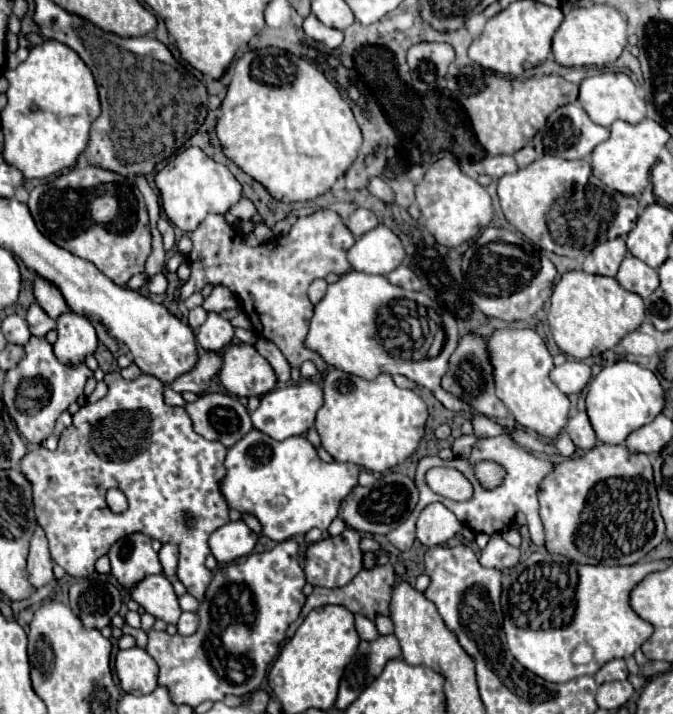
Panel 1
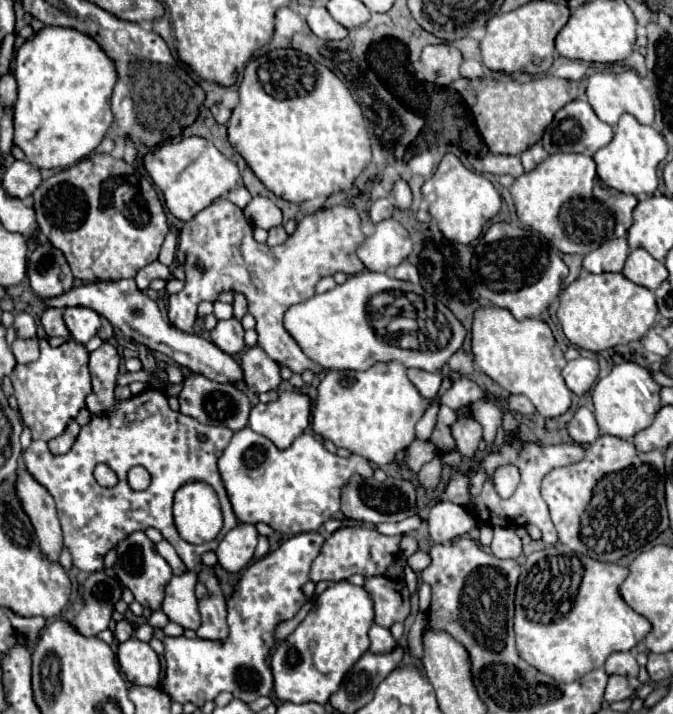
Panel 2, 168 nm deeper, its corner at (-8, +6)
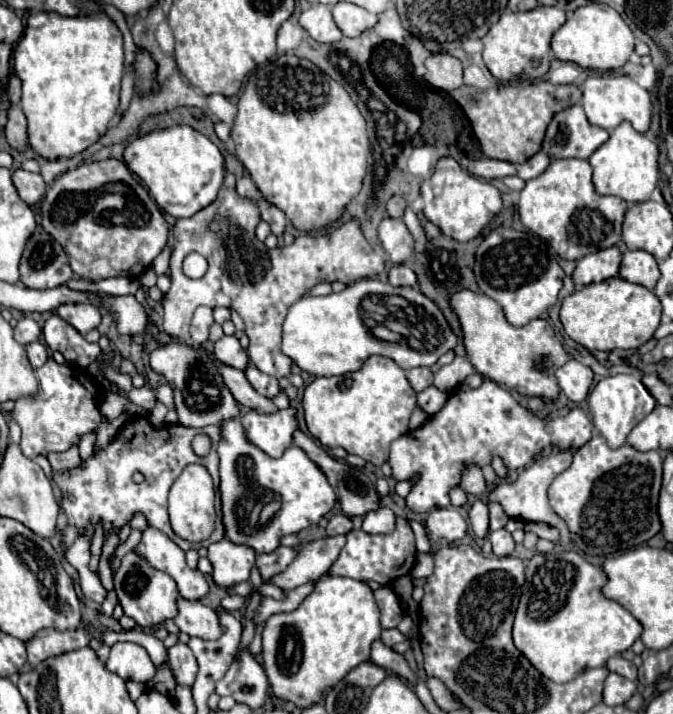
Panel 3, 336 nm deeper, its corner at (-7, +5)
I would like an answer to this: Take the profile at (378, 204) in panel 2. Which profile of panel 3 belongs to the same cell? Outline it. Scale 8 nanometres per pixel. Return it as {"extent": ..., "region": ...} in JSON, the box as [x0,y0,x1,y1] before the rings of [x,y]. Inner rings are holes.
{"extent":[385,196,407,218],"region":[[[393,196],[393,198],[387,200],[387,204],[385,204],[385,212],[387,212],[389,218],[401,218],[405,206],[407,206],[407,202],[405,202],[401,196]]]}

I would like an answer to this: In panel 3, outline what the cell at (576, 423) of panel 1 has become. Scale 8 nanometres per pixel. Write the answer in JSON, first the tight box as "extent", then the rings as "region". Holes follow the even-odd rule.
{"extent":[389,378,593,512],"region":[[[485,378],[475,390],[459,386],[455,394],[449,396],[447,404],[425,426],[397,438],[391,444],[389,466],[395,480],[407,480],[413,474],[421,476],[405,500],[413,512],[429,512],[431,508],[451,504],[449,490],[459,484],[461,470],[471,462],[485,466],[493,456],[501,456],[507,468],[521,468],[549,444],[565,450],[577,450],[589,442],[591,436],[593,422],[581,408],[573,408],[567,416],[545,422],[521,408],[509,390]]]}

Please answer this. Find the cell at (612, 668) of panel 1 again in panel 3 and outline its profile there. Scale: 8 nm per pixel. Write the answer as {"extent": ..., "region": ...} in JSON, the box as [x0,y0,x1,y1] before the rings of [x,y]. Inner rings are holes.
{"extent":[607,656,637,682],"region":[[[613,656],[613,658],[609,658],[609,660],[607,660],[607,670],[609,670],[609,672],[617,672],[617,674],[621,674],[621,676],[633,680],[633,682],[637,680],[637,668],[635,668],[635,664],[629,662],[629,660],[625,660],[623,656]]]}

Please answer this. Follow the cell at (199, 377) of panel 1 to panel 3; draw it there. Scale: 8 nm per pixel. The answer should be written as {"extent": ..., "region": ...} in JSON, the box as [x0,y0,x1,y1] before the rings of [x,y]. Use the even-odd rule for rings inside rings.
{"extent":[157,384,175,410],"region":[[[161,384],[161,386],[157,388],[157,400],[163,402],[169,410],[175,408],[175,406],[173,406],[173,390],[171,390],[169,384]]]}

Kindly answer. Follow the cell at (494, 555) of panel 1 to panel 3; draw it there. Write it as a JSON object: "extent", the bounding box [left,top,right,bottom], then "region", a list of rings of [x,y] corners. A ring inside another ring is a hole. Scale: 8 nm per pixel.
{"extent":[489,530,515,556],"region":[[[497,530],[489,534],[489,540],[493,544],[493,554],[495,556],[511,556],[515,550],[513,536],[507,530]]]}

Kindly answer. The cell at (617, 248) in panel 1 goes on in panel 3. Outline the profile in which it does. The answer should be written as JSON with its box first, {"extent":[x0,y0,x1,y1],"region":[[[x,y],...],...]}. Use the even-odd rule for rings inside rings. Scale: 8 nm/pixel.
{"extent":[573,246,621,286],"region":[[[619,246],[603,248],[595,254],[589,254],[577,262],[577,268],[573,272],[573,282],[577,286],[585,286],[591,282],[601,282],[605,278],[619,274],[621,264],[621,250]]]}

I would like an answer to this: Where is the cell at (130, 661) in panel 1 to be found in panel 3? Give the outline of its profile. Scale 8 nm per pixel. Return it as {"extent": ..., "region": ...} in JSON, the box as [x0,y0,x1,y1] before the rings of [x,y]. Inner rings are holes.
{"extent":[105,642,155,684],"region":[[[133,642],[113,644],[105,666],[107,670],[119,674],[123,680],[147,684],[155,676],[155,664],[151,662],[147,650]]]}

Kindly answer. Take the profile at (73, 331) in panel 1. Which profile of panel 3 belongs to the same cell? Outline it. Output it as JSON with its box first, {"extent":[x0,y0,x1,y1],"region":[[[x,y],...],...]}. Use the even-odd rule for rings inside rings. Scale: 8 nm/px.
{"extent":[57,304,101,336],"region":[[[63,304],[57,308],[57,314],[83,336],[97,328],[101,322],[99,308],[93,304]]]}

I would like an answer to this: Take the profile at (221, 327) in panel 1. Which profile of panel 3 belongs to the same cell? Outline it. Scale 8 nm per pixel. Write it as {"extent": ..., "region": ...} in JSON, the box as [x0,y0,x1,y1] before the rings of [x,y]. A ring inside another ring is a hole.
{"extent":[213,336,249,370],"region":[[[223,336],[221,340],[215,342],[213,352],[215,352],[215,356],[217,356],[223,364],[227,364],[227,366],[245,370],[247,364],[249,364],[247,352],[241,348],[237,336]]]}

